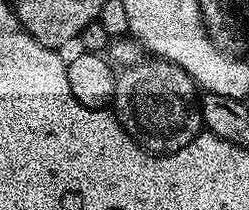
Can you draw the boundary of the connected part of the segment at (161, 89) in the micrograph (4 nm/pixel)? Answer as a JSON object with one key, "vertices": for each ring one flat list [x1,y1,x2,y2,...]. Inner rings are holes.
{"vertices":[[145,60,122,69,111,110,121,121,121,127,152,154,174,154,184,150,203,130,199,88,183,68,171,62]]}

